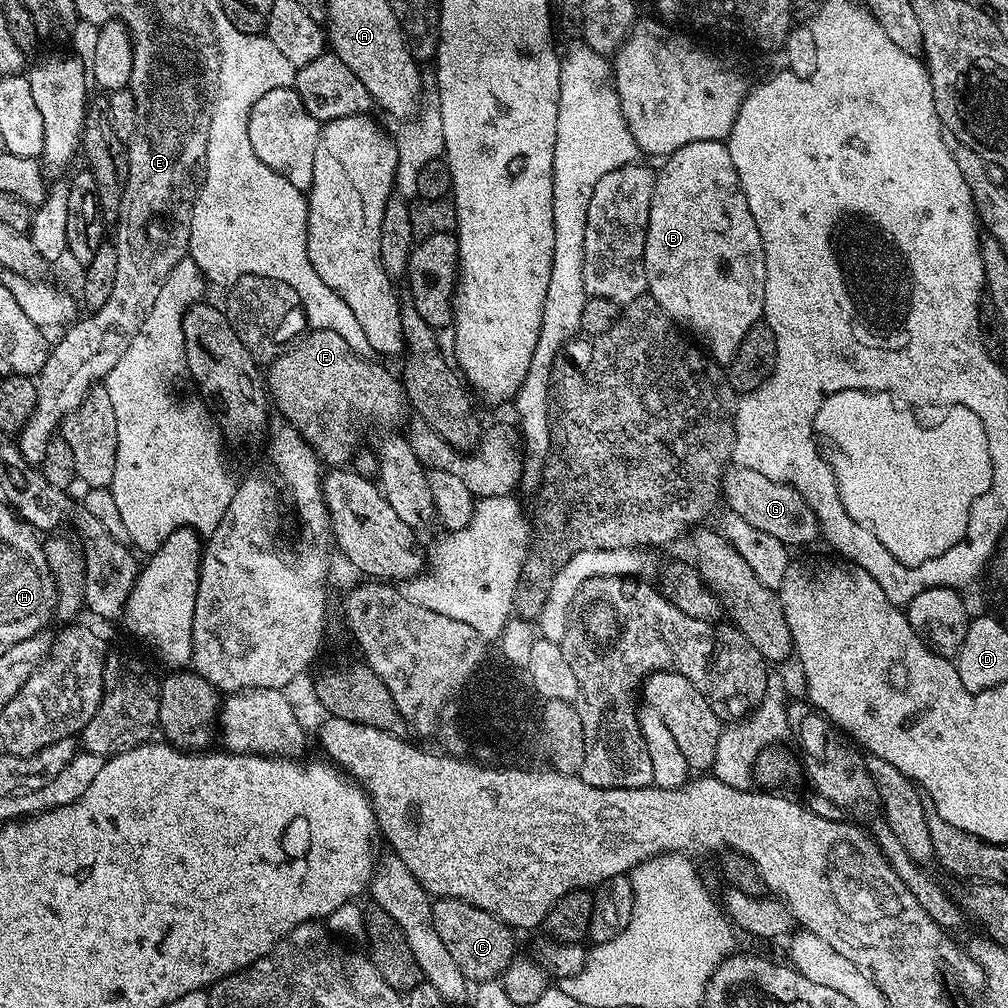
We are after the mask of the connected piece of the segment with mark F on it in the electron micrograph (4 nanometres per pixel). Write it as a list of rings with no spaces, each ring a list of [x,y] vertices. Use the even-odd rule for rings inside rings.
[[[317,328],[301,336],[295,346],[289,347],[267,365],[266,391],[275,411],[277,408],[288,419],[285,421],[299,430],[304,441],[315,450],[325,465],[344,466],[351,461],[358,449],[357,420],[368,419],[372,424],[396,424],[410,412],[401,381],[395,375],[392,377],[390,369],[368,359],[372,358],[355,352],[350,342],[342,339],[342,334]]]

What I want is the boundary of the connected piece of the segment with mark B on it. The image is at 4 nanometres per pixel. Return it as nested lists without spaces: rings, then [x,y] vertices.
[[[724,140],[687,144],[677,152],[671,152],[661,164],[664,165],[656,172],[646,226],[646,292],[669,320],[683,326],[693,337],[704,339],[703,347],[717,364],[727,366],[732,363],[738,346],[742,346],[746,330],[761,323],[764,315],[766,254],[762,238]]]

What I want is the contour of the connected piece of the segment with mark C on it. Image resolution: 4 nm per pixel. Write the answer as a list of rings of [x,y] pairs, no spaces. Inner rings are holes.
[[[449,896],[432,901],[434,926],[438,930],[438,938],[450,950],[458,970],[469,982],[492,982],[503,977],[508,963],[517,955],[516,940],[513,929],[503,924],[492,913],[482,910],[465,900],[455,900]]]

